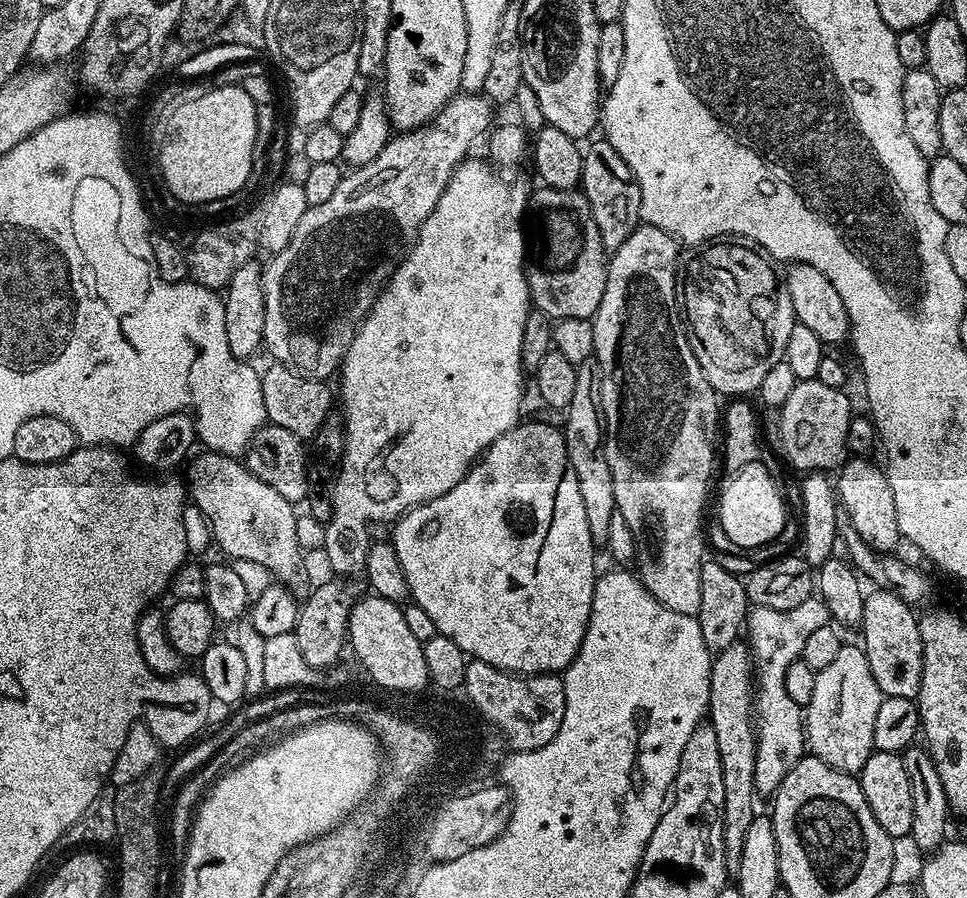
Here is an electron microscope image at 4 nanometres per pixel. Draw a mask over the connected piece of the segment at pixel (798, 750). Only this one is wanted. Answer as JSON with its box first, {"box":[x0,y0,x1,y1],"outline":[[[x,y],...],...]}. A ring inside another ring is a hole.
{"box":[746,598,829,793],"outline":[[[819,598],[801,602],[790,610],[770,610],[770,606],[752,606],[748,609],[746,643],[752,651],[754,669],[754,723],[756,725],[754,782],[757,793],[775,793],[782,778],[786,778],[788,771],[806,755],[806,716],[798,706],[798,702],[793,702],[790,694],[786,694],[786,670],[790,670],[793,662],[800,659],[802,646],[806,646],[812,631],[819,630],[829,623],[828,607]]]}

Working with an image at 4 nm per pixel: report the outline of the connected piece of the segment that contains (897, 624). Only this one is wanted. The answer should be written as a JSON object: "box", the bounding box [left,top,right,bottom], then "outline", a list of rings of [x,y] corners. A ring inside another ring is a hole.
{"box":[862,588,922,700],"outline":[[[884,588],[869,591],[864,598],[864,640],[862,647],[866,662],[870,662],[870,674],[878,682],[878,690],[885,696],[916,700],[922,682],[922,634],[920,622],[913,605],[902,602]]]}

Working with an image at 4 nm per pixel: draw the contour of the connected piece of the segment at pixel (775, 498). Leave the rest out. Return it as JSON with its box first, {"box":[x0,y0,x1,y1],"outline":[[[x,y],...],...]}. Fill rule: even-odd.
{"box":[720,462,786,550],"outline":[[[757,462],[742,466],[742,470],[734,473],[729,480],[732,481],[725,486],[720,496],[720,528],[725,538],[737,544],[741,550],[757,548],[770,542],[784,529],[786,523],[784,500],[780,497],[775,478],[768,473],[764,462]]]}

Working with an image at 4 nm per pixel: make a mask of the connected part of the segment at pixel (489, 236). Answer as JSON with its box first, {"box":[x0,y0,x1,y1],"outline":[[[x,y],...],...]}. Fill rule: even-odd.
{"box":[323,158,530,578],"outline":[[[467,158],[452,172],[452,177],[446,182],[441,197],[433,212],[422,222],[420,231],[416,233],[414,243],[407,249],[406,255],[397,264],[384,289],[372,304],[371,310],[356,329],[356,336],[344,355],[344,361],[338,369],[340,376],[340,392],[338,388],[338,404],[344,407],[342,423],[344,434],[342,437],[342,452],[340,473],[336,476],[336,485],[332,488],[332,517],[327,517],[324,529],[323,555],[328,555],[328,564],[333,573],[344,578],[352,578],[363,573],[366,566],[366,554],[370,537],[368,537],[368,523],[371,520],[389,520],[395,522],[404,513],[428,500],[438,498],[458,482],[472,468],[477,460],[481,459],[484,451],[495,440],[502,438],[517,424],[521,423],[520,403],[524,400],[524,327],[530,311],[530,297],[528,295],[528,273],[526,271],[526,236],[520,223],[530,208],[530,188],[524,184],[511,184],[499,176],[501,173],[487,159],[473,160]]]}

